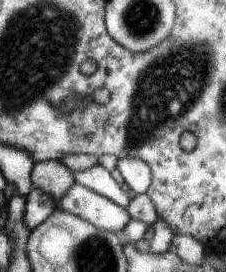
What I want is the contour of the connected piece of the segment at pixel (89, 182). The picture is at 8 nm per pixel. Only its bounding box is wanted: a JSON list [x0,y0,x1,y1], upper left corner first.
[73,165,129,207]

